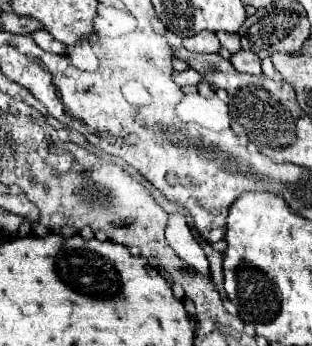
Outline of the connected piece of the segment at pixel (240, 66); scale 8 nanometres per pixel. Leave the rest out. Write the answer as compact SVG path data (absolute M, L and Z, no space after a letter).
M238 51L238 53L234 53L230 57L230 63L240 73L252 73L252 75L260 75L262 73L260 59L254 53L250 53L250 51Z

